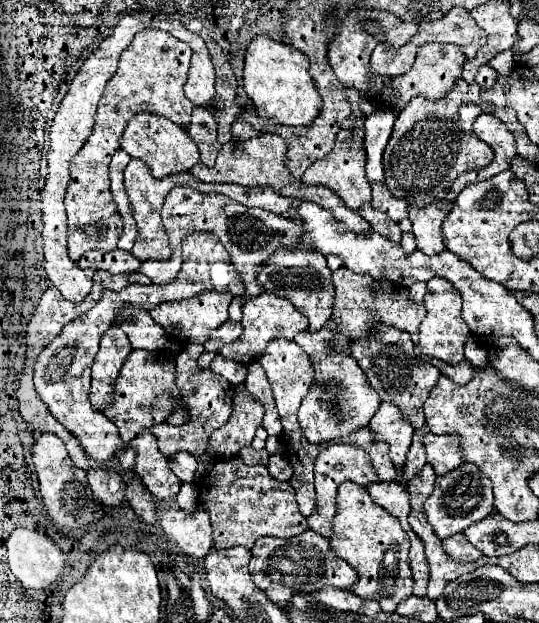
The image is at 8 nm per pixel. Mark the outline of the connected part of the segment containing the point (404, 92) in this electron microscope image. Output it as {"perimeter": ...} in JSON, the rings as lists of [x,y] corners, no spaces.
{"perimeter":[[[424,44],[420,48],[420,52],[416,54],[416,62],[412,66],[412,70],[404,76],[394,78],[394,86],[396,86],[396,108],[404,108],[414,96],[424,96],[428,100],[440,100],[444,98],[448,92],[452,92],[452,88],[456,86],[456,80],[462,76],[462,64],[464,64],[464,54],[452,46],[452,44]]]}

